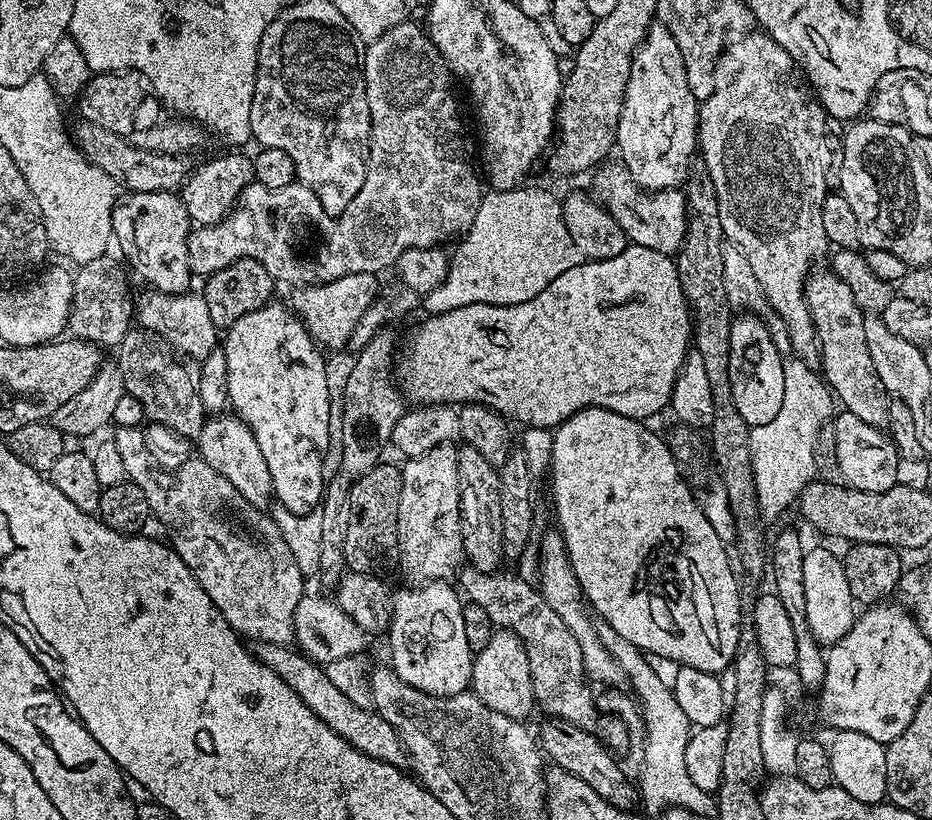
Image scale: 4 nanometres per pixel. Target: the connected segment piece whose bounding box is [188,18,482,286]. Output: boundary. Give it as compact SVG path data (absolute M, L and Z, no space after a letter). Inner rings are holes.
M409 18L403 24L394 26L386 34L371 41L363 49L364 58L364 85L366 86L366 102L370 102L370 122L372 123L372 139L370 141L370 155L368 158L368 169L366 178L362 182L362 190L354 194L350 206L338 217L331 216L318 202L318 196L314 190L310 190L302 183L294 183L290 186L282 186L282 190L270 190L270 186L262 186L258 183L250 183L246 190L236 200L236 205L229 210L228 216L222 218L222 222L200 226L189 235L188 238L188 266L193 277L207 278L213 276L218 270L230 266L230 262L242 258L254 258L254 262L262 262L266 270L271 274L273 281L284 284L300 284L307 286L314 284L328 284L331 280L342 278L343 275L362 274L363 272L382 273L383 268L391 269L403 252L411 248L434 248L443 245L443 240L451 236L459 237L468 231L468 227L474 222L474 214L478 214L482 187L480 180L476 177L476 168L468 157L468 144L464 141L464 120L460 117L460 108L456 105L456 92L452 89L454 77L448 70L444 59L440 57L440 51L432 45L432 39L428 37L427 31L415 24L415 19Z

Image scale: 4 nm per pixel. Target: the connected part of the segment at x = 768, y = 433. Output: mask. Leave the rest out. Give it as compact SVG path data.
M799 358L785 361L781 409L770 422L753 425L748 436L757 511L763 517L778 517L799 499L801 490L817 477L813 444L824 425L833 419L836 412L834 406L836 402L831 389L811 365Z

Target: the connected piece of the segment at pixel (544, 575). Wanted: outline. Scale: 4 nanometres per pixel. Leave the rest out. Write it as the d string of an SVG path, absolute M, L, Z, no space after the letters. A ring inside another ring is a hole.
M553 536L552 539L541 544L540 550L538 589L547 605L562 618L562 622L570 630L570 634L577 639L579 649L582 652L583 670L589 681L597 685L600 683L625 689L628 685L628 679L625 678L625 672L618 666L618 662L614 661L613 656L606 650L606 646L603 646L602 640L598 638L595 621L582 601L583 592L569 562L564 540L559 536Z

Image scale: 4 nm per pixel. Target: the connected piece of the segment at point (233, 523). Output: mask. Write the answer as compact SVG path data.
M148 422L138 428L116 428L114 434L125 477L146 494L149 513L164 523L170 547L186 566L190 566L194 578L198 578L198 586L202 586L202 590L210 594L210 602L222 610L222 618L226 618L241 637L248 639L249 636L252 642L291 645L294 610L298 610L298 602L306 595L306 575L290 554L273 517L265 509L246 502L246 498L242 498L242 494L238 494L238 490L230 486L210 462L201 458L199 447L178 435L174 428Z

